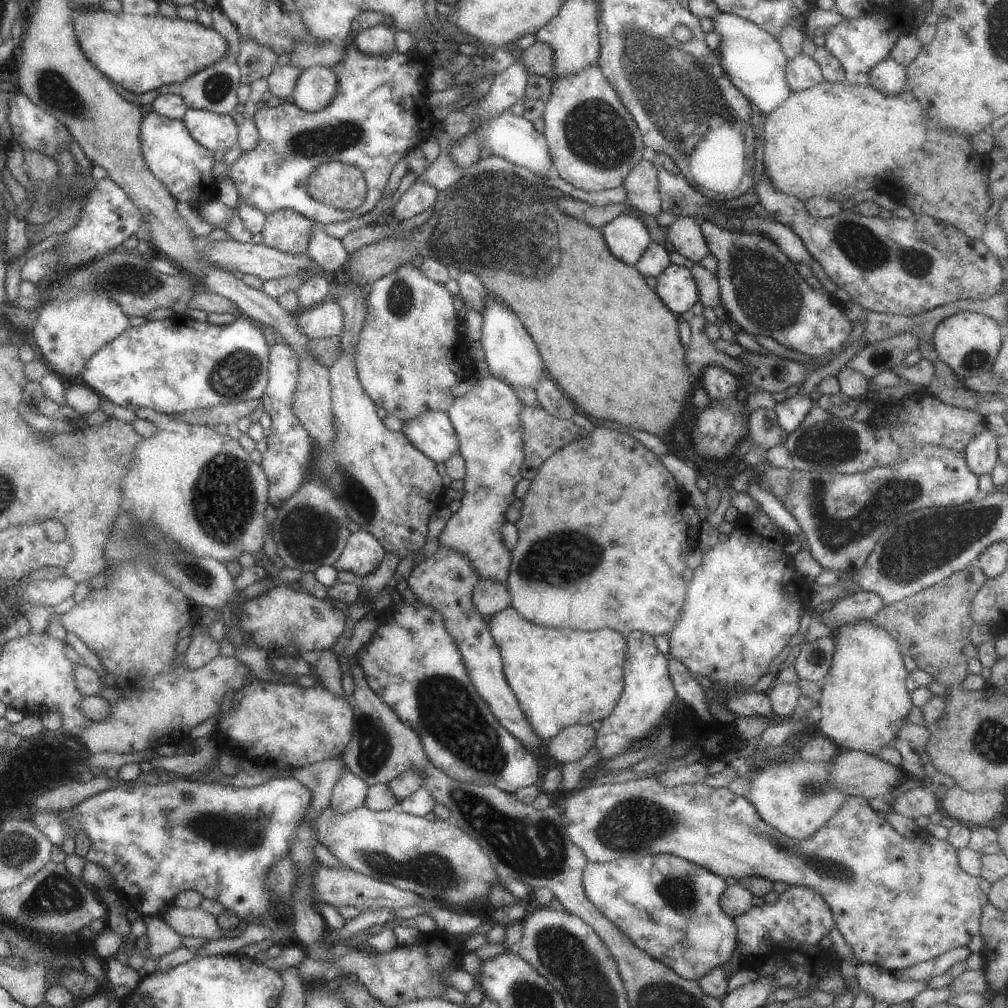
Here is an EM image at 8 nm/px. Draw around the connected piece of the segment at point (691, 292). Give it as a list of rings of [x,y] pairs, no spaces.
[[[669,264],[655,279],[653,290],[674,315],[683,314],[698,301],[696,284],[689,269]]]

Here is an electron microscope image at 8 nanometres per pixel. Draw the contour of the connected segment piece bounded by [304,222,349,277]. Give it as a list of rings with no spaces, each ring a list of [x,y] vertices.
[[[313,223],[310,226],[309,242],[304,252],[314,263],[317,263],[329,276],[337,268],[344,268],[349,253],[341,247],[340,240],[330,237],[323,231],[324,225]]]

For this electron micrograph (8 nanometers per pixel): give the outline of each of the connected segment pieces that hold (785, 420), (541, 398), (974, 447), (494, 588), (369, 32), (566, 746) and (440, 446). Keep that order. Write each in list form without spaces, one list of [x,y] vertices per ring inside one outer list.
[[[796,393],[774,404],[775,418],[783,435],[794,431],[805,415],[815,406],[809,395]]]
[[[541,376],[533,388],[539,407],[547,414],[560,419],[568,419],[575,414],[567,397],[559,392],[558,386],[550,377]]]
[[[984,428],[964,446],[962,450],[967,468],[975,475],[990,474],[998,462],[995,435]]]
[[[479,579],[471,589],[472,607],[487,620],[502,608],[510,606],[506,585],[489,579]]]
[[[379,23],[351,36],[350,41],[361,54],[377,56],[395,51],[393,35],[398,28]]]
[[[574,724],[562,728],[546,743],[549,756],[560,764],[577,762],[592,748],[595,731],[589,725]]]
[[[428,410],[403,422],[405,438],[434,463],[458,452],[458,440],[445,411]]]

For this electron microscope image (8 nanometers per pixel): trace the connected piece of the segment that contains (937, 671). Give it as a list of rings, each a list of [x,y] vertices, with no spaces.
[[[973,564],[907,598],[883,605],[870,621],[885,629],[895,639],[899,652],[912,658],[916,667],[928,672],[937,684],[959,685],[969,673],[967,658],[961,651],[968,644],[968,630],[972,625],[969,605],[985,579]]]

